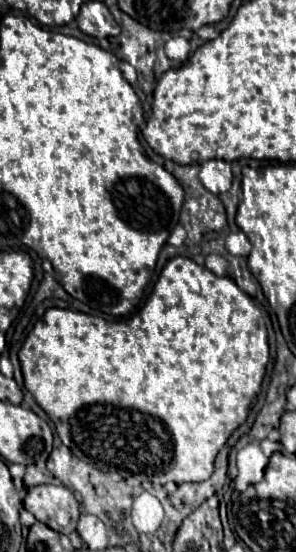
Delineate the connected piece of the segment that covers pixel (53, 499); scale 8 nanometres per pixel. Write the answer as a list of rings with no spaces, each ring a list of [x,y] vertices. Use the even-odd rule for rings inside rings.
[[[43,484],[29,488],[23,506],[39,522],[67,536],[75,530],[75,524],[79,520],[79,504],[75,496],[61,484]]]

